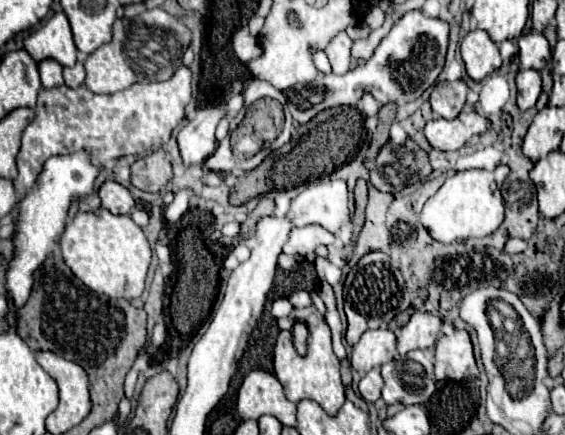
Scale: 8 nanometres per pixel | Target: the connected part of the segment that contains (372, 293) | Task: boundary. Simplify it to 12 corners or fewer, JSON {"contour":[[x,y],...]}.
{"contour":[[366,254],[346,276],[346,342],[410,306],[392,260]]}

